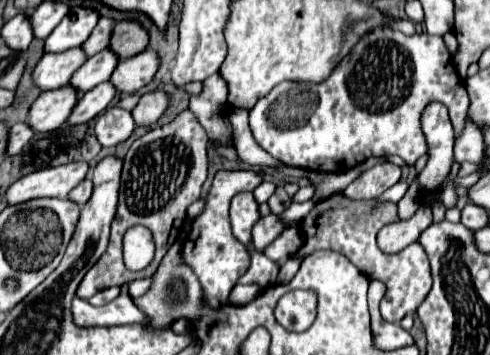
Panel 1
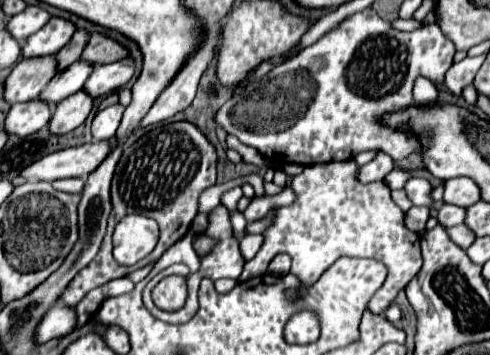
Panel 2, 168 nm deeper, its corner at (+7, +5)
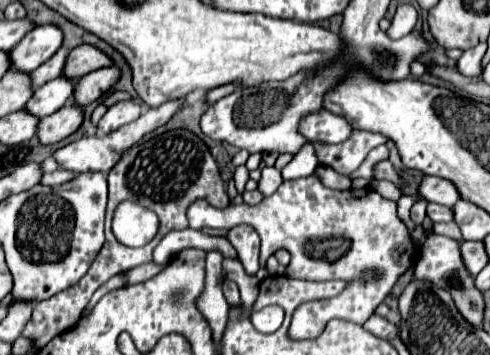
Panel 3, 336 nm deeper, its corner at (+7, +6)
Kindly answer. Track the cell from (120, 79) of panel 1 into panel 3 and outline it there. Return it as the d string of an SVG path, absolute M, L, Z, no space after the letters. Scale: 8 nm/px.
M115 66L99 68L95 72L89 72L77 80L77 86L73 90L73 104L75 106L87 106L101 98L113 84L119 80L119 70Z

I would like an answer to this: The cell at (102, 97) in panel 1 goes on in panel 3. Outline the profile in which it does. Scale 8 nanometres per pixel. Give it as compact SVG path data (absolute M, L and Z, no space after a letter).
M69 102L57 114L45 116L45 120L39 120L35 136L45 146L57 144L57 142L65 140L67 136L71 136L81 126L81 122L83 122L83 108L75 108Z

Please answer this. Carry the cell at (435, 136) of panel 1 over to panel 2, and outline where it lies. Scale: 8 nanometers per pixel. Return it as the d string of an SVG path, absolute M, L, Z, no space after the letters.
M419 77L415 81L415 87L413 87L413 105L415 107L425 107L425 105L433 105L437 101L439 101L437 87L429 79Z

